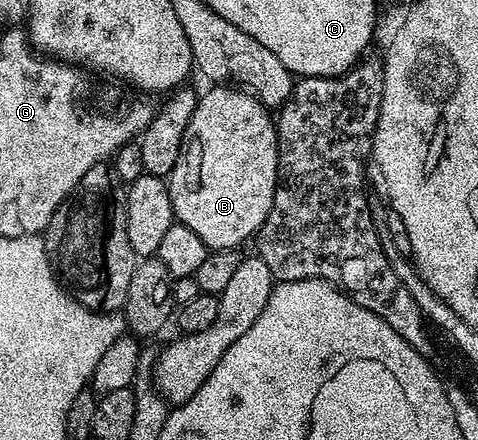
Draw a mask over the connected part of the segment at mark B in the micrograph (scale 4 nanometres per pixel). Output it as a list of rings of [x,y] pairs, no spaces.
[[[232,85],[209,87],[212,88],[201,94],[192,108],[184,144],[180,146],[180,161],[170,176],[172,213],[179,222],[194,229],[208,248],[236,249],[241,246],[239,243],[255,236],[272,208],[278,173],[276,125],[269,108],[255,94]]]

